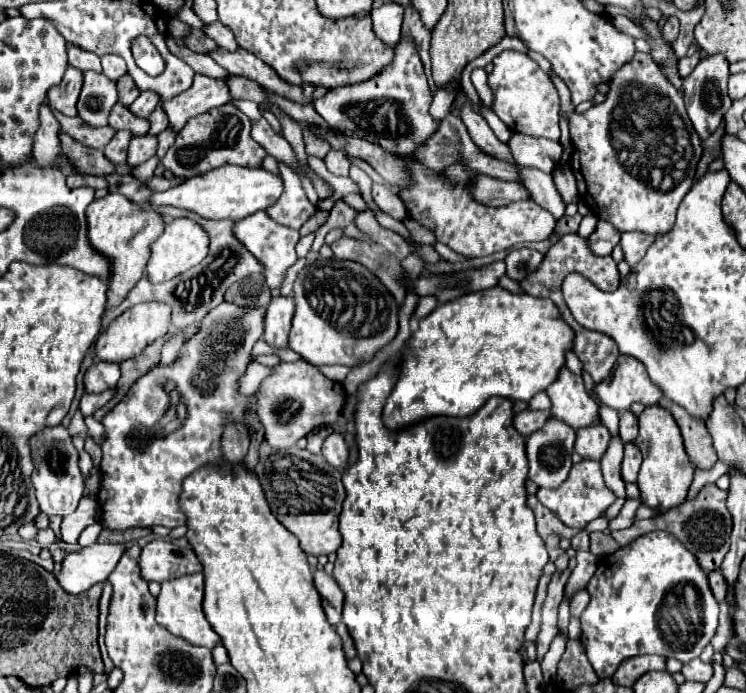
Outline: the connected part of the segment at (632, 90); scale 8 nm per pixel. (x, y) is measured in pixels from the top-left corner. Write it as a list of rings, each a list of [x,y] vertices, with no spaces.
[[[636,52],[634,60],[628,62],[626,66],[622,66],[614,78],[610,80],[610,92],[606,96],[606,102],[604,104],[594,104],[588,112],[584,114],[572,114],[570,120],[568,120],[568,126],[570,126],[570,138],[572,138],[572,146],[574,146],[574,154],[572,154],[572,160],[576,162],[576,166],[580,166],[580,170],[576,170],[576,176],[578,176],[578,192],[580,192],[580,198],[584,200],[584,204],[592,210],[592,212],[598,212],[598,218],[618,226],[620,230],[640,230],[640,232],[646,232],[646,234],[652,234],[652,236],[658,236],[658,234],[666,234],[668,230],[672,230],[674,226],[674,220],[676,220],[676,210],[678,210],[678,204],[680,200],[684,198],[684,194],[692,188],[694,184],[694,174],[696,174],[696,162],[700,160],[700,154],[702,154],[702,142],[698,138],[698,134],[694,132],[692,128],[692,122],[688,120],[686,116],[686,108],[684,108],[684,98],[682,98],[682,92],[676,90],[676,86],[672,86],[672,82],[668,82],[664,78],[664,74],[660,74],[660,68],[652,62],[652,58],[648,54],[642,54],[642,52]]]

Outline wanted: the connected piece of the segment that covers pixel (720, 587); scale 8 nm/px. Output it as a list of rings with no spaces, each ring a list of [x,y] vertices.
[[[720,570],[710,572],[710,574],[708,574],[708,584],[710,584],[710,590],[712,590],[714,598],[716,598],[718,602],[722,602],[722,600],[726,598],[726,580],[724,580],[722,572],[720,572]]]

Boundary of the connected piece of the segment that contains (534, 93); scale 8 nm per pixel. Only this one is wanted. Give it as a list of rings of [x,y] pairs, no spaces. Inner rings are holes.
[[[504,50],[494,60],[494,70],[488,76],[488,84],[494,90],[494,112],[512,130],[538,138],[560,138],[560,100],[552,80],[540,70],[540,66],[526,54],[516,50]]]

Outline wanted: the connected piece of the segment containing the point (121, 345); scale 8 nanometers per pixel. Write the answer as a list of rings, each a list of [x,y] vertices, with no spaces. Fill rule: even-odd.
[[[148,302],[148,304],[136,304],[128,308],[108,326],[104,334],[100,334],[100,338],[96,340],[96,356],[106,362],[124,362],[128,358],[138,356],[148,344],[168,334],[170,314],[172,308],[164,306],[164,302]]]

